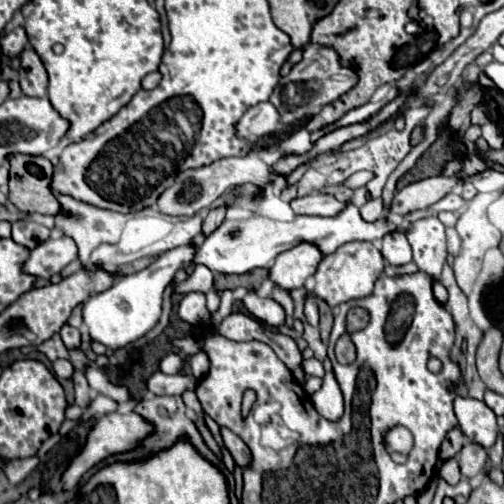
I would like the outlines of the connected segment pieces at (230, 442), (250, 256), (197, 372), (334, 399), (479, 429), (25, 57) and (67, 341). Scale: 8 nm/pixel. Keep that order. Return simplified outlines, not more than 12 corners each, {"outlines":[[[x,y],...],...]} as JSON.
{"outlines":[[[222,428],[222,438],[234,462],[246,468],[252,460],[246,446],[234,432]],[[354,204],[336,218],[226,218],[194,264],[222,274],[270,268],[300,242],[322,254],[398,232]],[[204,352],[192,356],[190,370],[196,380],[208,372],[210,362]],[[330,360],[324,384],[312,404],[326,420],[338,422],[344,412],[342,390]],[[456,396],[462,432],[486,450],[496,442],[496,414],[482,400]],[[22,52],[20,86],[26,96],[46,96],[48,74],[34,52]],[[64,324],[60,330],[68,350],[80,348],[78,328]]]}

